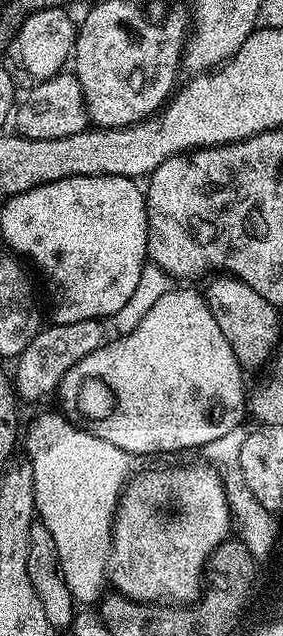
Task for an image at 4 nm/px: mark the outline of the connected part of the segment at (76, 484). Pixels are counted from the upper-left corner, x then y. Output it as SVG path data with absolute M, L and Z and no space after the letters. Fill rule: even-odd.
M54 411L39 416L30 425L29 436L26 439L24 436L23 439L23 447L25 443L26 449L29 450L27 462L31 467L31 473L34 474L36 518L41 521L47 520L49 524L49 542L55 545L59 553L61 576L67 581L74 600L81 605L93 605L102 598L111 575L113 514L117 511L117 500L121 497L121 490L134 474L135 459L123 449L111 445L111 441L103 441L103 437L93 437L89 431L75 426L64 414ZM69 430L73 430L74 437L82 439L85 443L53 443L49 447L49 431Z

